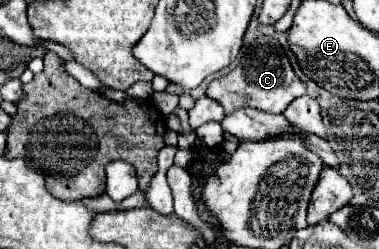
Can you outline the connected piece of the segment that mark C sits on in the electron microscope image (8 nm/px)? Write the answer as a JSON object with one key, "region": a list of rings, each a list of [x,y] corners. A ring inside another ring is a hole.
{"region":[[[259,37],[243,55],[239,65],[225,77],[213,79],[207,87],[207,97],[223,105],[225,115],[231,115],[237,109],[253,107],[265,113],[283,113],[291,101],[305,93],[305,85],[293,73],[287,55],[273,37]]]}

